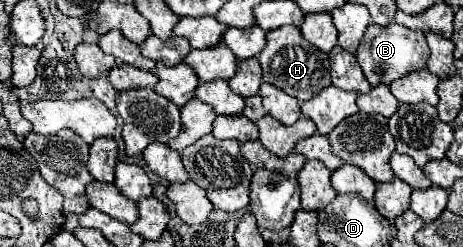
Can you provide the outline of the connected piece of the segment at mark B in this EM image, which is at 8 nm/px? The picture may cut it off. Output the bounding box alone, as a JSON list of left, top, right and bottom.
[357,24,429,88]

